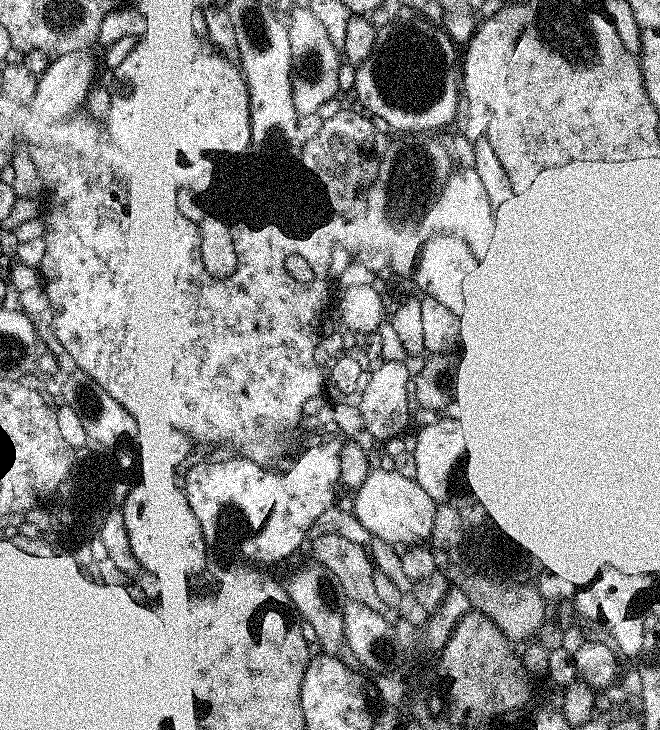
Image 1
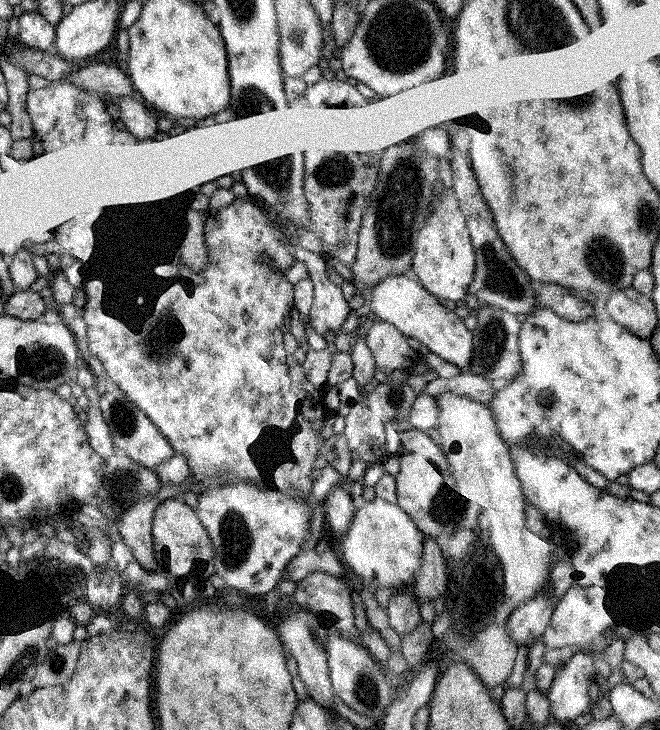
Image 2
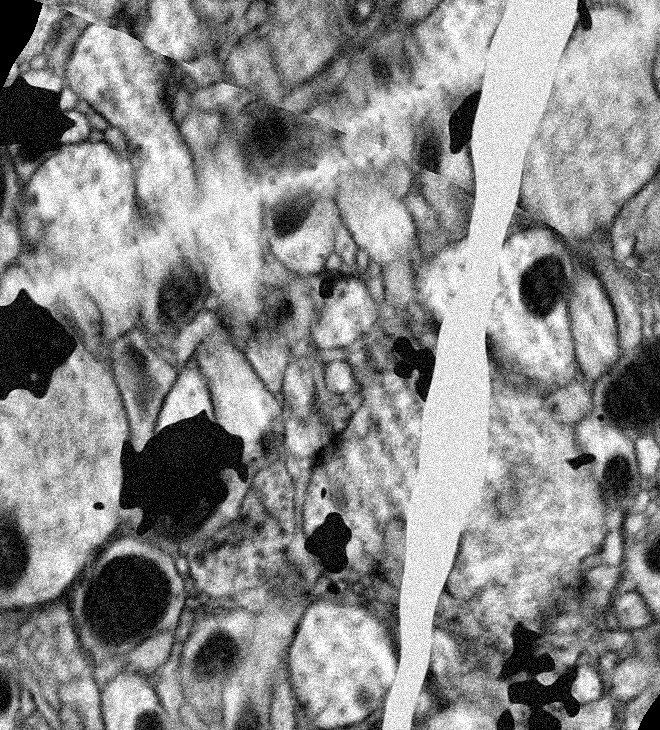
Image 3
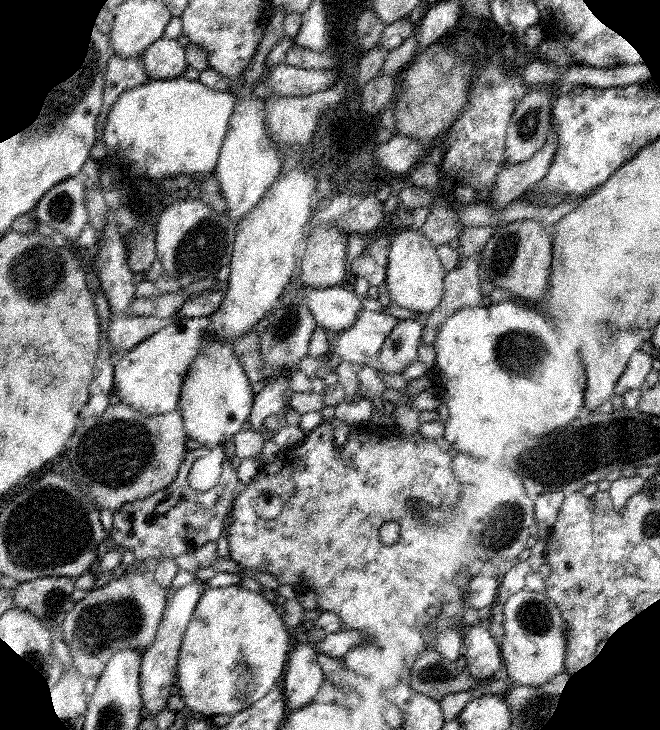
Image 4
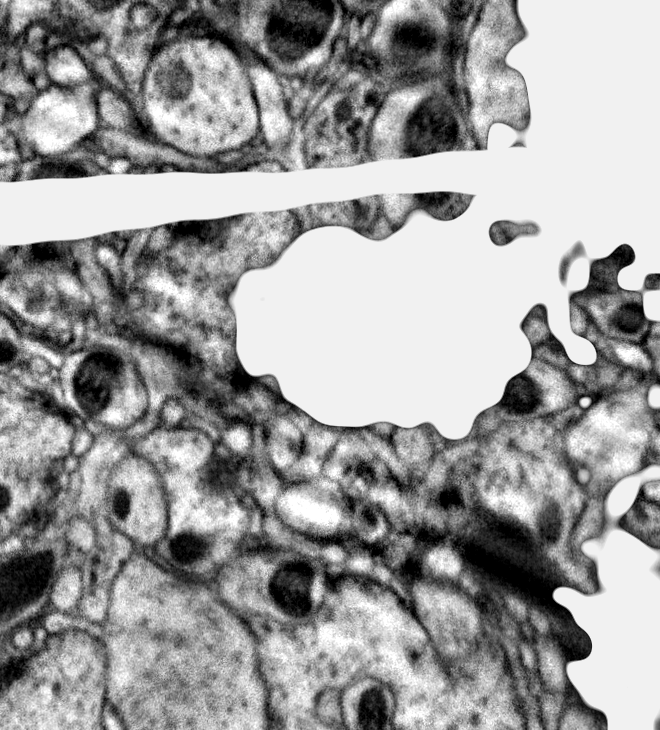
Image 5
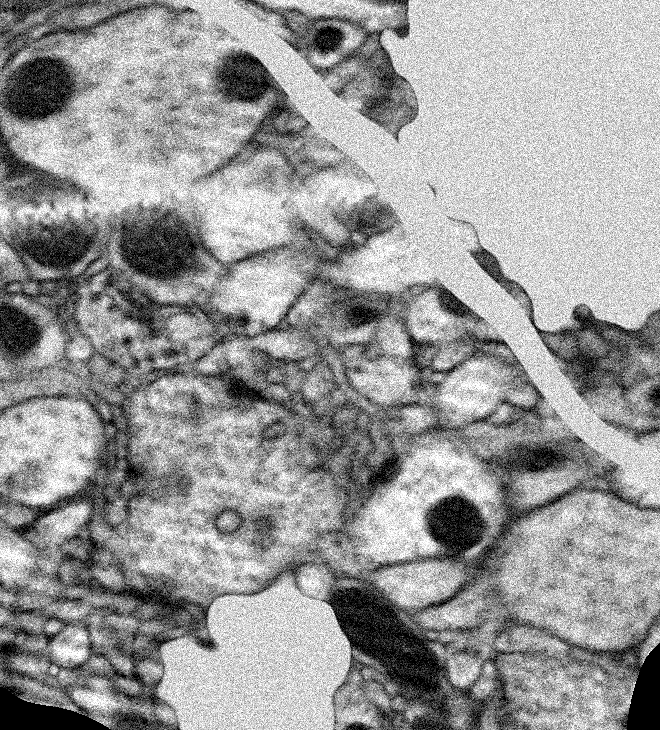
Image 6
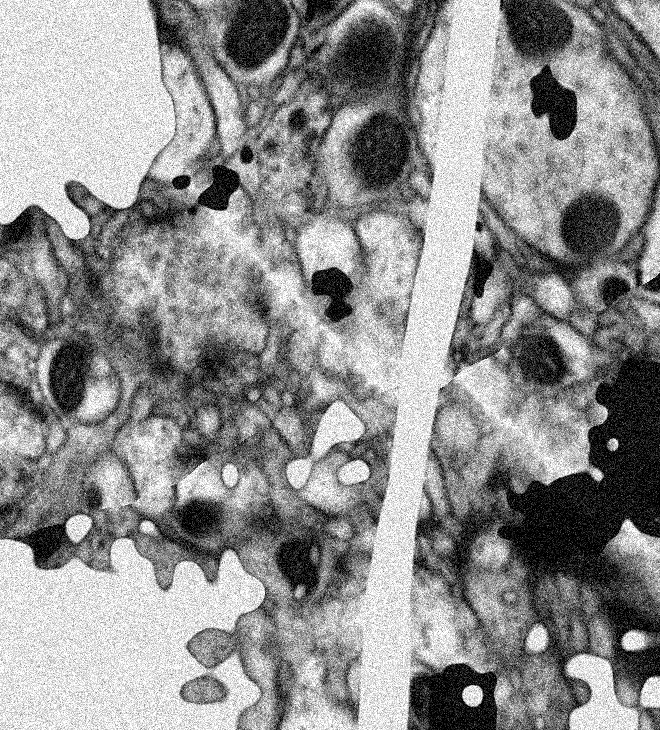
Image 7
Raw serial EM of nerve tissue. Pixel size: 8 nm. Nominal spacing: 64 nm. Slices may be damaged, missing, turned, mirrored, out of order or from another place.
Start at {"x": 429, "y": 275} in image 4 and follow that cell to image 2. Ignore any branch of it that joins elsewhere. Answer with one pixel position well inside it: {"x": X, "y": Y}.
{"x": 383, "y": 545}

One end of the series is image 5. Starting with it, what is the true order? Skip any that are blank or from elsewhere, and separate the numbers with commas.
5, 7, 4, 6, 3, 1, 2

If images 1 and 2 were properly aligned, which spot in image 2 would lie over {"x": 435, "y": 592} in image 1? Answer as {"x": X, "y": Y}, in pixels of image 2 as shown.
{"x": 423, "y": 638}

